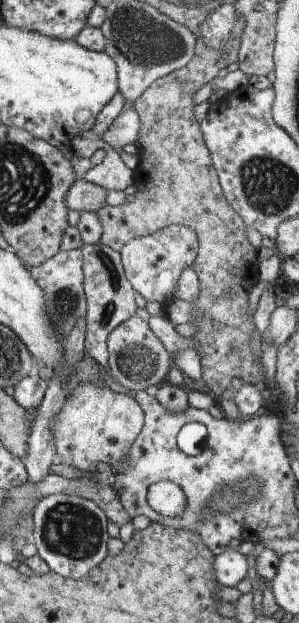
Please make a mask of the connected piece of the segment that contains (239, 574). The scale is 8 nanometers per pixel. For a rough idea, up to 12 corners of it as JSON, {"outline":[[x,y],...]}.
{"outline":[[223,551],[213,563],[218,584],[235,587],[248,577],[247,556]]}

